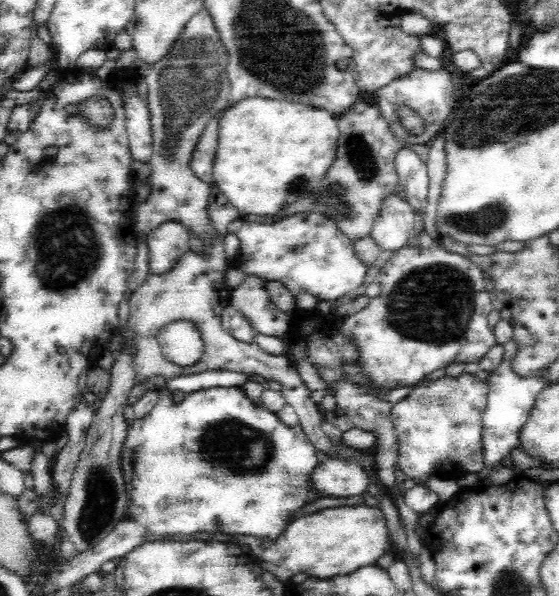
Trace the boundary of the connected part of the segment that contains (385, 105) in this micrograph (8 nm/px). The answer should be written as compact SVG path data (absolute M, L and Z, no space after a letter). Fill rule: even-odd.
M443 68L442 70L416 69L408 72L402 79L392 80L386 86L376 91L376 106L382 113L384 119L388 121L388 127L402 144L431 144L435 137L442 133L449 119L452 117L454 107L454 82L452 75ZM405 106L423 118L425 122L425 131L422 135L410 135L397 124L396 108Z

